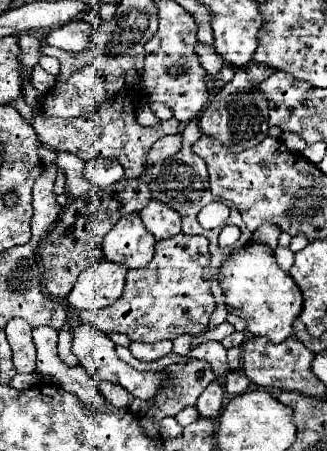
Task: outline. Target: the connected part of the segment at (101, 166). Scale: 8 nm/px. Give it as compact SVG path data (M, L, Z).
M96 158L86 162L86 178L100 190L112 186L114 182L118 182L124 176L122 166L118 164L118 160L110 160L110 158Z

